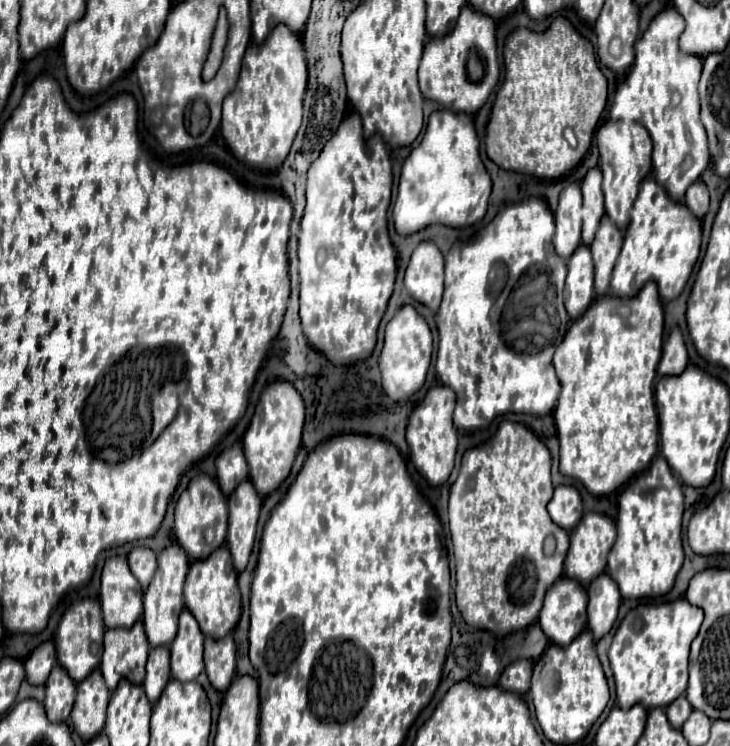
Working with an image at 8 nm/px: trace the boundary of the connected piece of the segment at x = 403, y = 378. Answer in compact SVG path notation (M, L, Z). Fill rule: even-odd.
M404 306L386 326L386 342L380 354L382 388L392 400L408 400L424 386L426 372L432 358L432 334L426 320L412 308Z

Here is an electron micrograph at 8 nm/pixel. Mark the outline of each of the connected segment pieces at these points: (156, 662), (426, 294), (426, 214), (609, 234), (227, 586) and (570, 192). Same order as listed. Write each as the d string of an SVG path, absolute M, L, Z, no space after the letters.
M166 646L152 648L146 664L146 678L142 684L150 704L154 704L160 698L160 692L164 690L164 684L168 684L168 680L170 680L170 652Z
M434 242L418 244L406 268L404 286L408 288L414 300L418 300L436 314L442 302L442 284L444 284L442 252Z
M448 110L432 112L422 144L410 152L402 166L398 198L392 208L398 234L410 236L438 222L450 228L466 228L484 218L492 180L480 160L478 148L480 142L468 114L454 114Z
M604 218L600 224L600 230L596 232L596 238L590 246L592 256L594 256L594 266L596 266L596 280L594 280L596 296L606 296L610 290L612 268L618 260L622 242L624 242L622 232L616 230L608 218Z
M222 546L214 554L210 554L208 560L190 564L190 570L186 576L186 586L184 586L184 602L186 602L186 608L192 612L192 616L196 618L196 622L206 638L220 640L220 638L228 636L240 620L242 600L240 600L236 576L238 574L232 566L232 558L230 558L230 552L226 546Z
M568 184L560 194L560 204L556 210L556 234L554 248L568 260L572 252L580 246L580 230L582 230L582 194L578 184Z

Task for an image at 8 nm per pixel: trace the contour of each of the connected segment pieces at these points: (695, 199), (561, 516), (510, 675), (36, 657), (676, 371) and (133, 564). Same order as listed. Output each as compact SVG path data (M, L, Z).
M696 182L688 188L686 198L684 198L684 206L698 220L702 220L706 216L706 212L708 212L708 188L706 188L704 182Z
M556 486L554 496L548 504L548 512L554 524L564 528L566 532L572 532L572 528L576 528L576 520L580 520L582 516L582 500L578 490Z
M516 660L512 662L502 678L500 678L500 686L508 692L516 692L516 694L526 694L528 688L530 688L530 676L532 676L532 668L534 668L534 662L532 660Z
M52 642L40 644L30 658L24 662L26 668L26 680L32 686L44 686L44 680L48 680L48 672L56 664L56 648Z
M672 330L664 342L662 360L658 364L658 376L680 376L688 366L688 354L680 330Z
M134 548L128 554L128 564L132 574L138 578L138 582L142 584L142 588L148 588L154 572L156 572L156 554L150 548Z

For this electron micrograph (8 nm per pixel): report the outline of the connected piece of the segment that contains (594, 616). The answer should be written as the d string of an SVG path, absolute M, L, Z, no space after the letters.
M608 574L598 576L588 586L588 630L592 632L594 640L600 640L612 630L620 602L622 598L616 582Z

